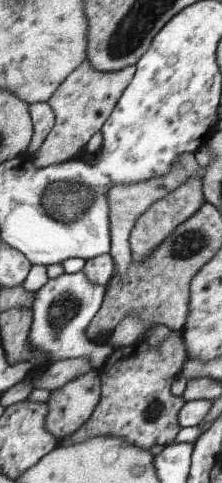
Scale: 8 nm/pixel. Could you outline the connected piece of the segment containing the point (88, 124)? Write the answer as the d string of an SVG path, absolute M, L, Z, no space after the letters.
M89 60L77 67L47 100L55 115L54 127L35 152L32 166L37 169L46 168L75 159L91 136L101 130L135 72L135 65L108 73L99 72L91 66Z

